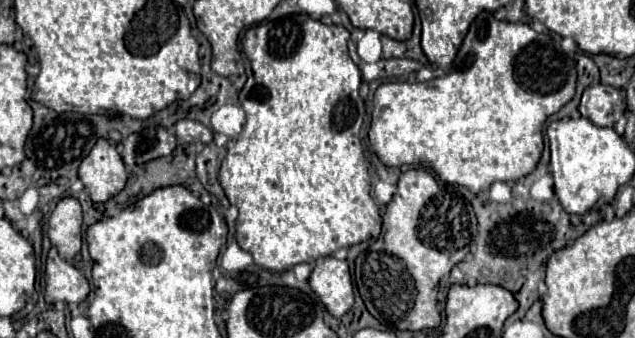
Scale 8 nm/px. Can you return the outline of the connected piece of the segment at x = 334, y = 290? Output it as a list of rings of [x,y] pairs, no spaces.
[[[325,257],[311,271],[309,285],[333,317],[345,315],[353,305],[353,283],[347,261]]]

